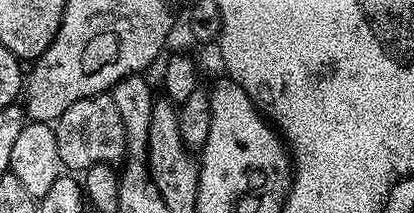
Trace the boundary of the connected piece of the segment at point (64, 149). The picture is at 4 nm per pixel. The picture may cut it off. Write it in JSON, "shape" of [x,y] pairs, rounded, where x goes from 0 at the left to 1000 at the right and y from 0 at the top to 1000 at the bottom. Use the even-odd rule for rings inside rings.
{"shape":[[[271,441],[222,446],[181,474],[181,493],[152,512],[126,601],[133,681],[143,681],[143,737],[169,808],[203,812],[232,765],[280,770],[302,723],[302,610]]]}

